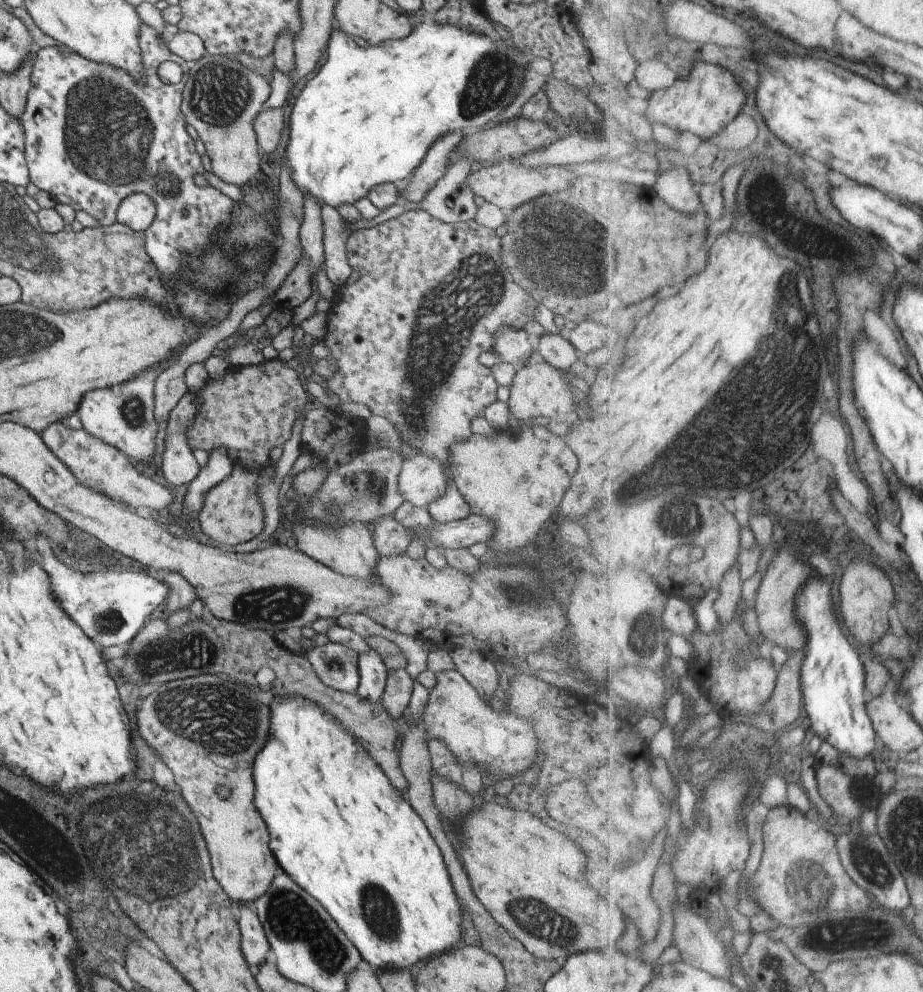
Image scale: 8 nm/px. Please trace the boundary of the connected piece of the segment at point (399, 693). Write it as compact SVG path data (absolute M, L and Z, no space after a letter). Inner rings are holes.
M404 668L386 669L386 683L379 703L390 714L393 721L405 711L411 696L413 680Z

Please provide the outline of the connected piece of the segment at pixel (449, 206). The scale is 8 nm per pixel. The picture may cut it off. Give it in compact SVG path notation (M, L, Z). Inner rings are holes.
M462 157L459 158L459 160L453 162L453 164L447 168L445 174L443 174L443 176L423 195L423 198L420 201L411 202L405 200L405 204L403 206L393 203L391 206L387 206L387 208L380 210L378 215L373 219L366 220L361 217L360 220L348 223L349 230L356 231L358 229L361 230L364 228L371 228L371 226L376 226L381 222L395 218L402 214L404 211L408 211L410 209L424 210L432 217L435 217L436 219L446 223L473 220L477 208L475 207L475 202L473 201L474 194L470 189L467 180L470 171L467 169L464 163L461 162L461 160L463 160Z

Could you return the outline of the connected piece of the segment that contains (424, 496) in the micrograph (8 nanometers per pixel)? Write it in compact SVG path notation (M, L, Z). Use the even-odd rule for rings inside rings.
M423 451L415 456L402 461L398 476L398 489L403 501L409 501L412 505L425 508L431 501L437 500L448 486L448 474L440 460L430 457Z

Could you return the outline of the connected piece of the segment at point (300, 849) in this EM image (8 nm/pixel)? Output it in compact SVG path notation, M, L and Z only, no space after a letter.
M280 697L281 702L268 705L271 712L271 738L263 746L263 750L255 756L253 762L253 782L255 782L254 805L260 817L265 822L269 833L268 847L276 858L279 868L297 885L300 886L311 898L314 898L325 908L325 912L335 920L335 924L349 938L355 950L359 953L360 960L369 968L405 969L411 968L415 962L429 958L433 954L441 954L459 942L461 934L461 908L459 900L453 890L442 854L425 828L421 818L412 806L401 797L401 793L387 780L382 770L373 762L369 754L352 739L332 715L324 713L312 702L299 697Z

